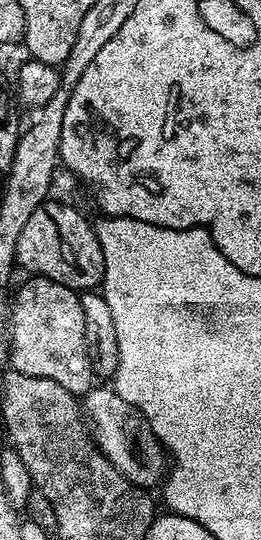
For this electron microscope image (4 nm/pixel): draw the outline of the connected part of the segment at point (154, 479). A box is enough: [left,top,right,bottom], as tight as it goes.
[82,387,166,490]

